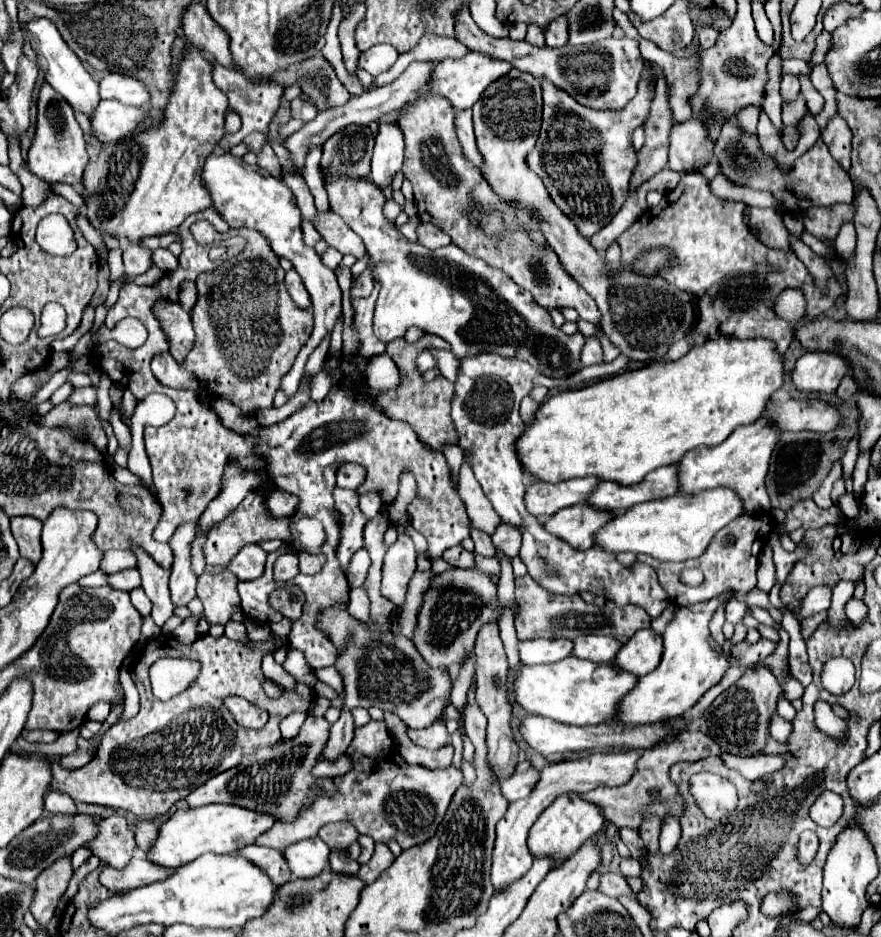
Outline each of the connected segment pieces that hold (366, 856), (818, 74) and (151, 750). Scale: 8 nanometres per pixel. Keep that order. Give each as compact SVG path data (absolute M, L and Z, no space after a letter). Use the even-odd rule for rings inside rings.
M358 836L358 842L360 842L360 846L362 846L362 854L360 854L358 862L364 864L364 862L368 862L368 860L372 858L372 852L374 852L374 840L368 838L368 836Z
M820 62L820 64L816 64L816 66L814 66L814 72L812 72L810 80L812 80L814 88L816 88L816 90L824 96L824 100L826 100L824 110L816 116L818 126L824 126L824 124L826 124L826 120L828 120L828 118L832 118L832 116L834 116L834 112L836 112L836 88L832 86L832 78L830 78L830 74L828 74L828 70L826 70L826 64L824 64L824 62Z
M160 634L146 642L138 662L132 668L132 678L140 690L140 712L136 718L128 722L114 724L102 738L96 756L82 766L80 770L68 772L62 770L58 760L52 760L52 784L60 792L66 792L72 800L86 804L112 806L134 812L138 818L154 820L170 810L170 806L178 800L184 800L194 788L210 780L212 776L226 772L240 764L242 756L256 752L262 746L274 746L280 742L278 724L292 712L308 712L314 702L314 690L296 682L294 688L284 688L280 698L268 700L262 682L264 672L260 668L262 658L266 654L276 652L280 646L288 644L286 638L276 634L266 642L238 642L226 636L212 638L210 634L200 636L194 644L180 644L170 634ZM158 658L196 658L202 664L198 680L186 690L168 702L160 702L154 698L148 668ZM242 696L250 704L268 710L270 722L260 728L244 728L240 726L232 714L224 708L224 698Z

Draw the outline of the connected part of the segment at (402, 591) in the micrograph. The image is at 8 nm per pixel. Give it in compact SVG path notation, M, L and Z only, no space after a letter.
M400 534L398 540L386 550L382 566L382 596L396 608L404 604L408 582L416 572L416 550L408 536Z

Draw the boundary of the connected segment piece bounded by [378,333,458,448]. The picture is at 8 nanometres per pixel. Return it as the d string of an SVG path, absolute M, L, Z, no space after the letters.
M425 333L421 340L414 342L414 344L408 344L404 338L396 338L396 340L388 342L386 352L392 356L396 366L400 368L402 386L398 390L380 392L378 404L384 408L384 412L388 416L394 416L394 418L408 422L416 430L416 434L420 436L422 442L428 442L428 446L434 446L434 448L442 448L448 442L458 442L458 432L456 432L456 426L452 424L452 418L450 418L450 402L452 402L452 394L454 394L454 384L446 382L446 386L442 386L444 380L424 382L422 372L416 366L416 358L424 348L448 350L448 344L442 338L428 333Z

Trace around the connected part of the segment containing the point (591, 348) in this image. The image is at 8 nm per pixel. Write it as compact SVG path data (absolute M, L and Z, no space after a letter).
M586 336L580 360L582 360L584 366L602 364L602 346L600 346L600 340L596 336Z

